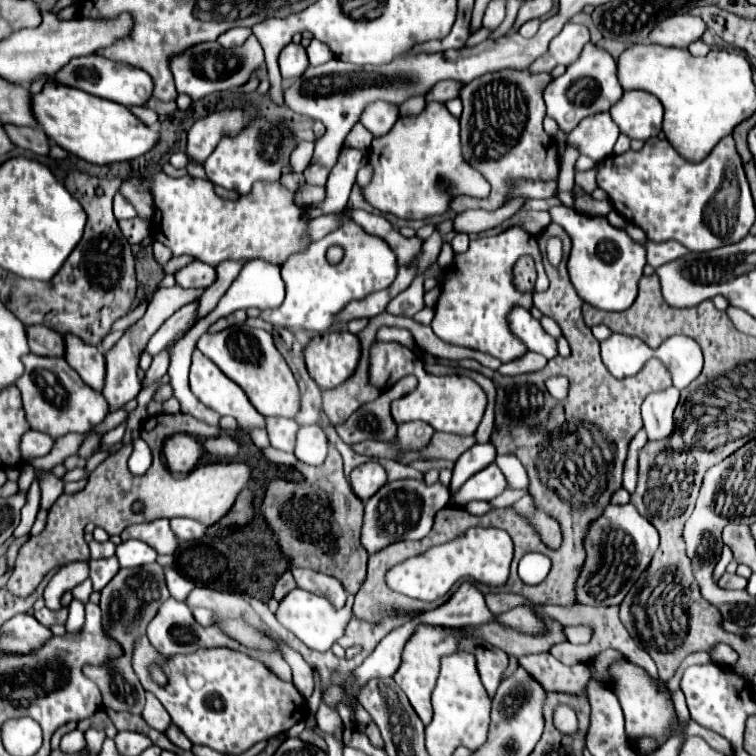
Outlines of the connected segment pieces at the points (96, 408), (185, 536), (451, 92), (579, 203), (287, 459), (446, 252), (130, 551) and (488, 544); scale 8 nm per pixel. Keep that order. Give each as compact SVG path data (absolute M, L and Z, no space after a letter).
M30 353L24 357L24 365L26 371L16 381L16 387L22 393L26 419L32 429L58 439L66 433L90 433L96 425L102 423L108 413L106 399L102 397L102 393L90 389L64 359L38 357Z
M170 519L170 527L180 541L202 539L206 535L206 529L208 529L206 525L194 521L194 519Z
M440 81L440 83L434 85L434 89L426 95L426 103L430 103L430 101L446 103L448 99L458 97L460 87L462 87L462 85L460 85L460 83L454 83L454 81Z
M590 195L576 197L576 205L574 207L580 213L586 213L586 215L602 215L602 217L606 217L612 211L612 203L608 199L606 201L596 201Z
M268 447L262 453L266 455L266 459L270 459L272 463L278 463L278 465L296 465L298 463L294 453L284 453L284 451L278 451L274 447Z
M444 243L444 245L442 245L442 251L440 251L438 265L440 265L442 269L450 269L452 263L454 263L454 251L452 251L452 247L450 247L448 243Z
M130 539L130 541L124 541L118 545L116 557L120 561L120 567L140 567L146 563L154 563L158 553L144 541Z
M472 527L454 541L448 541L446 545L436 545L426 553L406 559L400 565L392 567L386 575L386 581L390 589L398 593L433 602L444 597L452 589L452 585L460 579L474 579L488 587L504 587L508 583L510 561L512 561L512 539L506 531Z

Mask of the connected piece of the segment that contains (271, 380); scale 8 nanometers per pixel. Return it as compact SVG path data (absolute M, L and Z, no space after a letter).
M234 325L230 329L224 329L220 333L204 333L196 347L234 383L238 383L244 393L248 393L248 399L256 407L258 413L264 417L288 417L294 419L300 411L300 389L298 383L274 347L272 335L264 329L252 329L248 325Z

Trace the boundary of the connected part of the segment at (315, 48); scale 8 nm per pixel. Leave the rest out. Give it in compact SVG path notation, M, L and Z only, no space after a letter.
M312 39L312 43L308 45L308 59L310 59L310 65L320 65L320 63L326 63L330 61L334 55L330 53L330 49L326 49L326 45L322 45L320 41Z

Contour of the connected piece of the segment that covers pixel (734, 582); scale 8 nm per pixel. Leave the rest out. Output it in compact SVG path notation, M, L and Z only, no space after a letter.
M725 572L718 581L718 586L721 588L746 588L748 580L738 576L737 574L730 574Z

